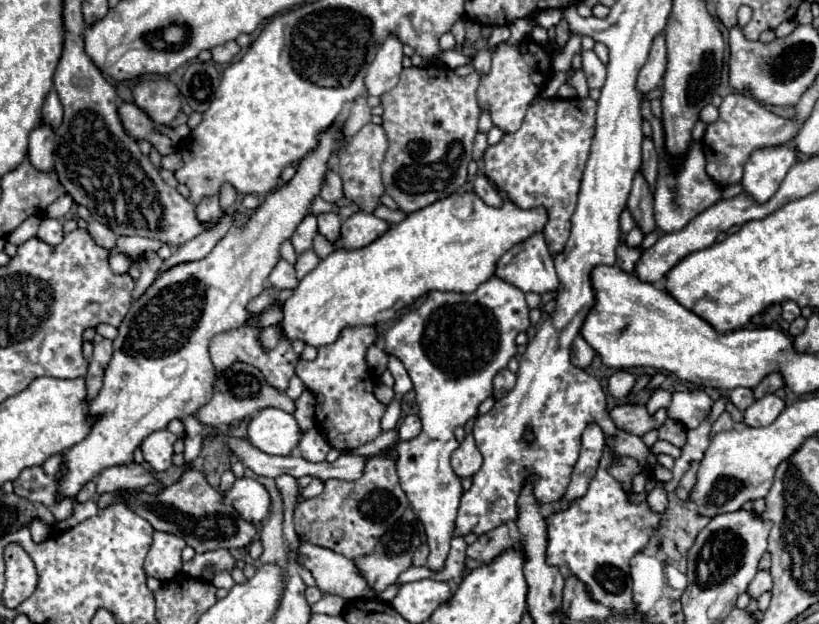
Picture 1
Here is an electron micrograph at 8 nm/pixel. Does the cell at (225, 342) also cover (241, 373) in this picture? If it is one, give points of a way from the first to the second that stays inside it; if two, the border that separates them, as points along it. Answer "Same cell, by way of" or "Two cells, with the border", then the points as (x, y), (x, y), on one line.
Two cells, with the border (218, 373), (231, 367), (232, 363), (241, 360), (242, 363), (247, 363), (247, 365), (260, 369), (266, 381), (277, 390)

